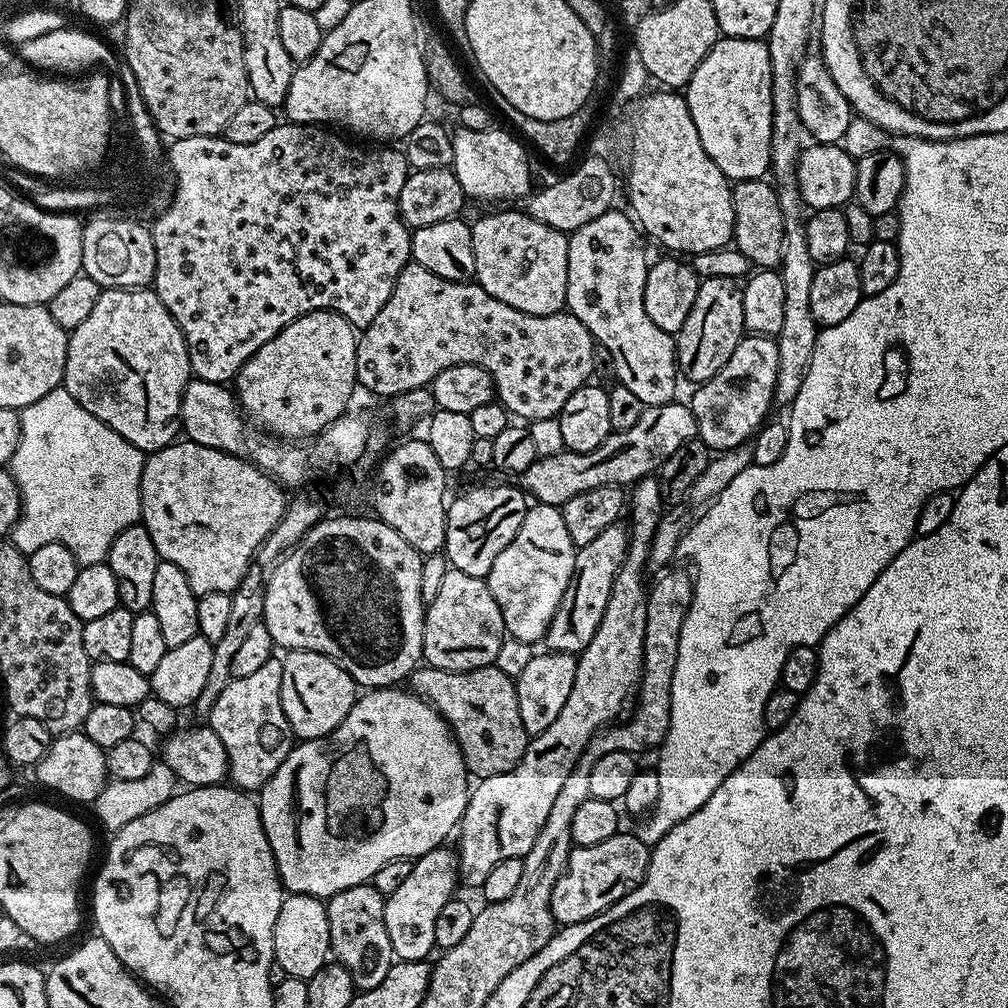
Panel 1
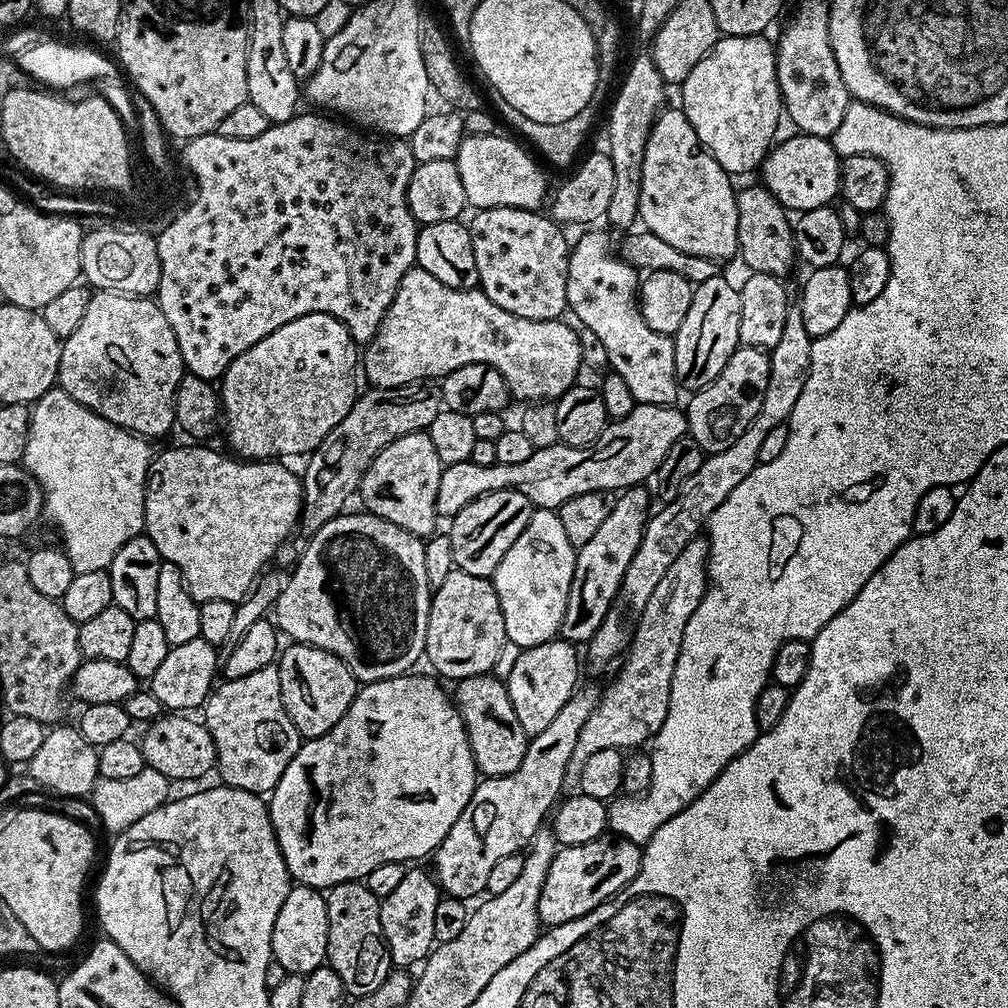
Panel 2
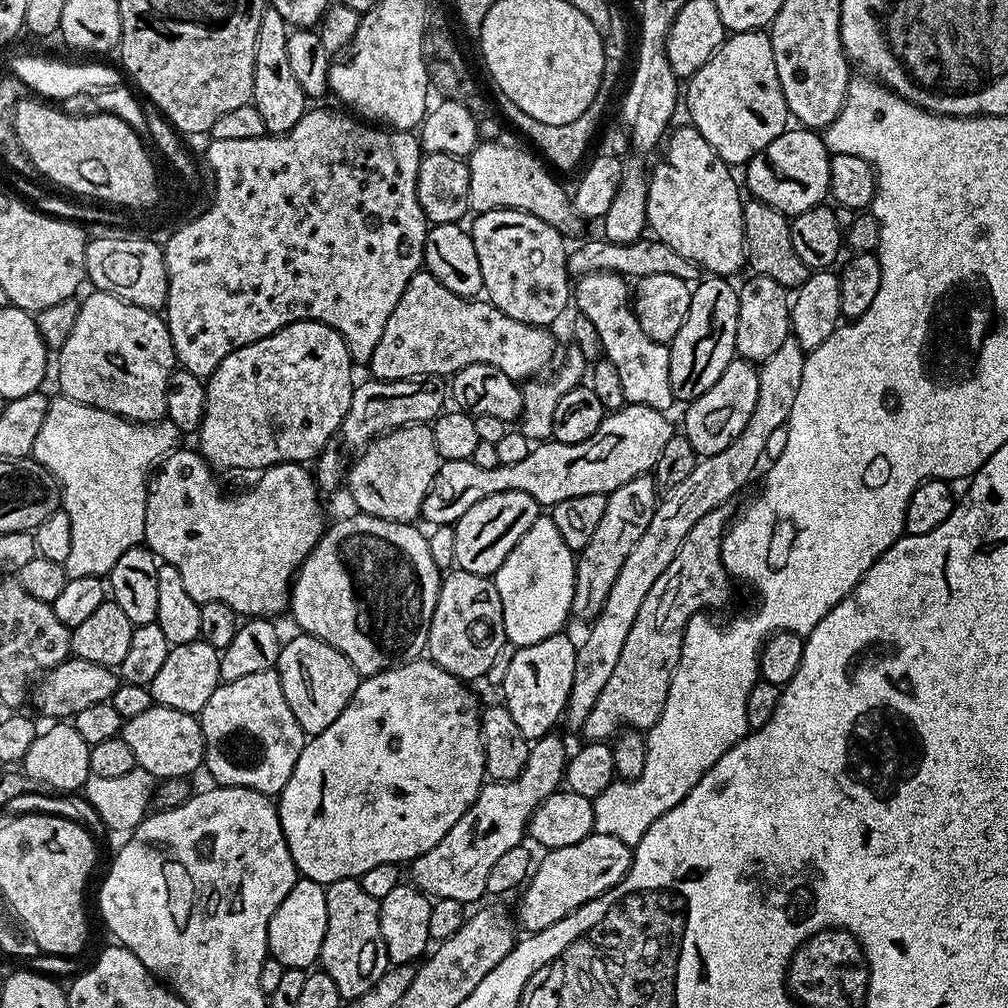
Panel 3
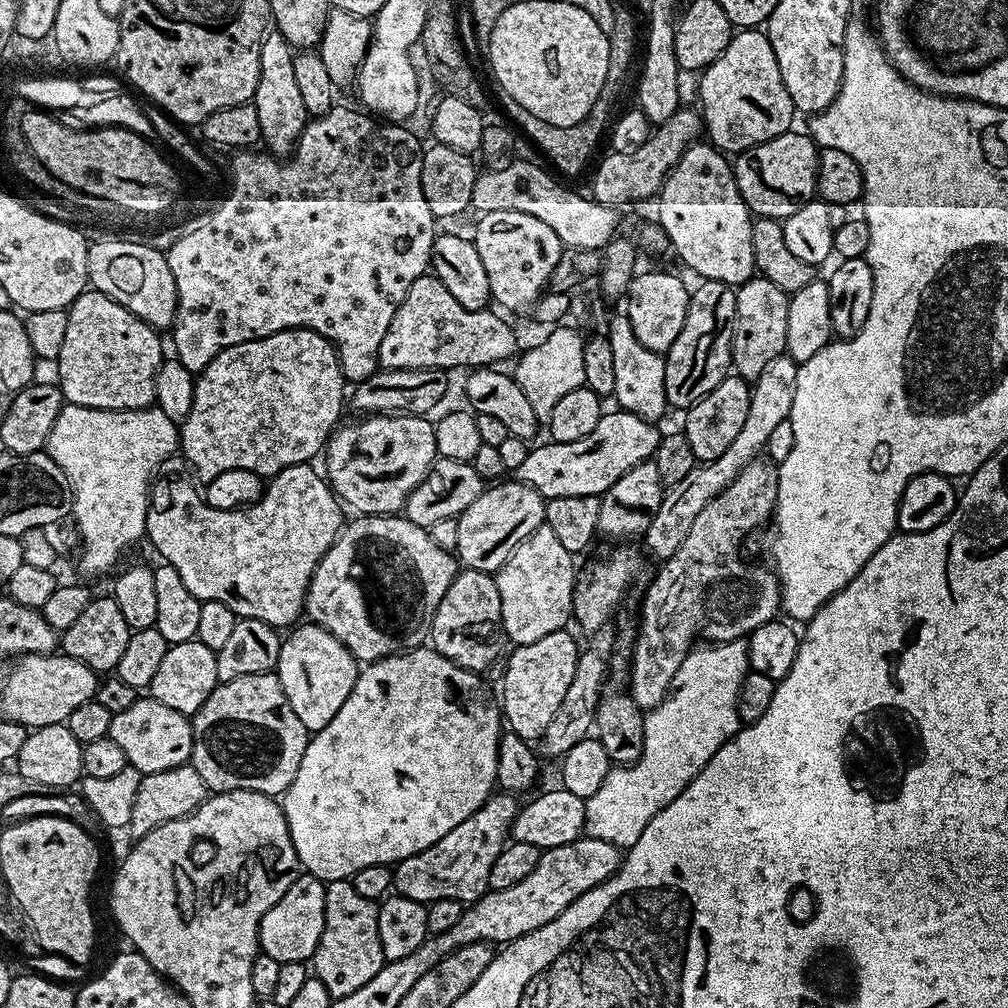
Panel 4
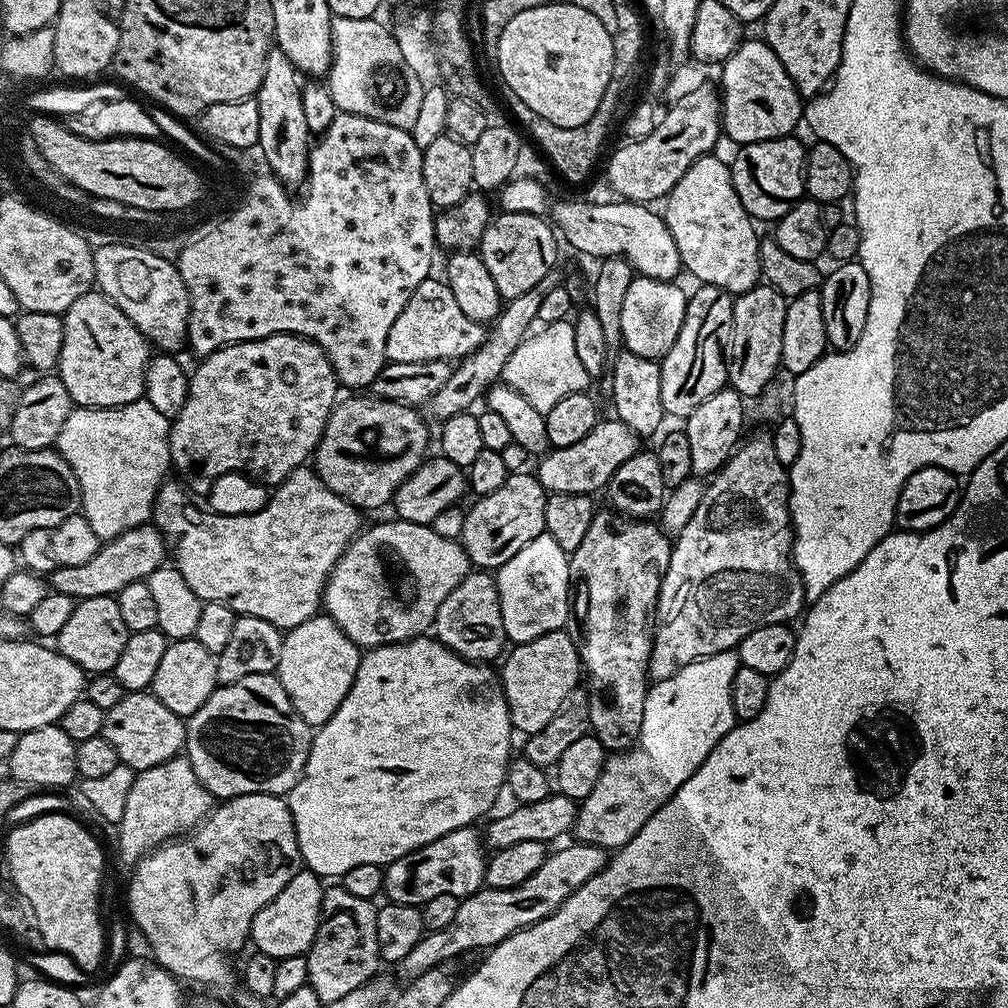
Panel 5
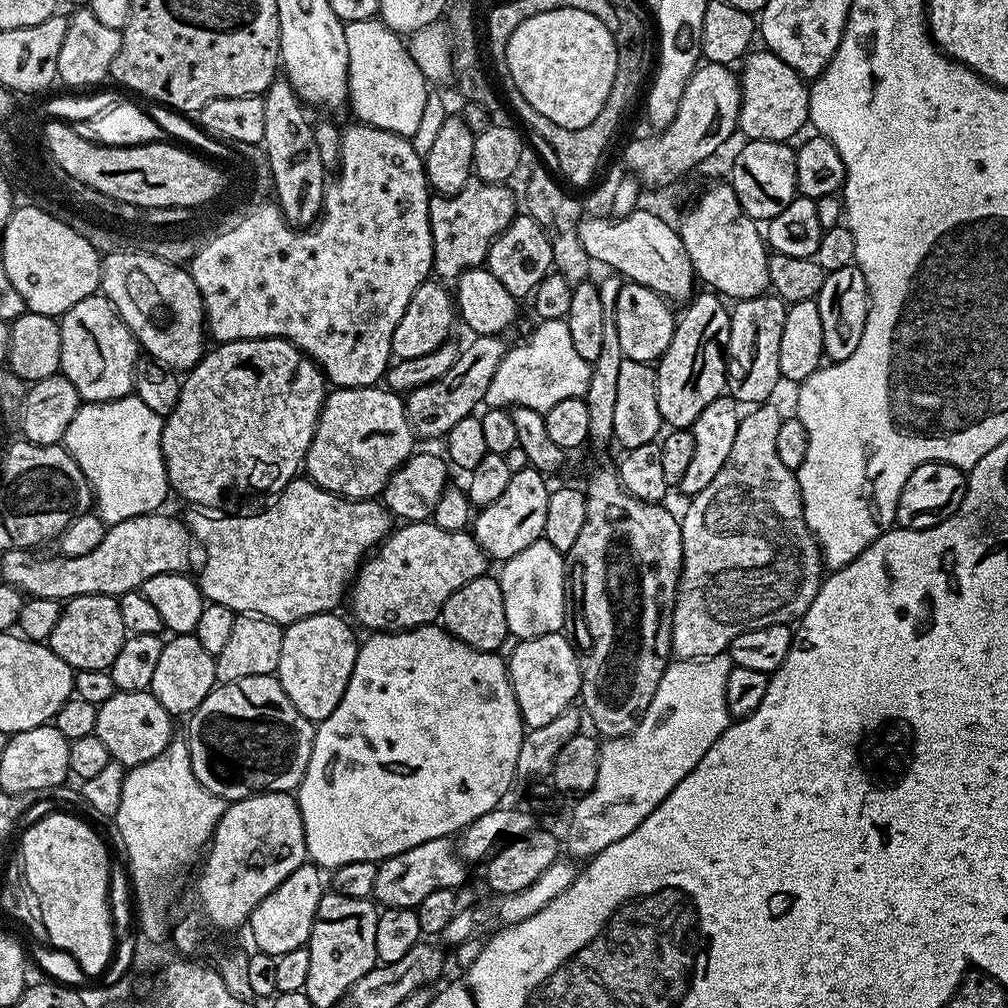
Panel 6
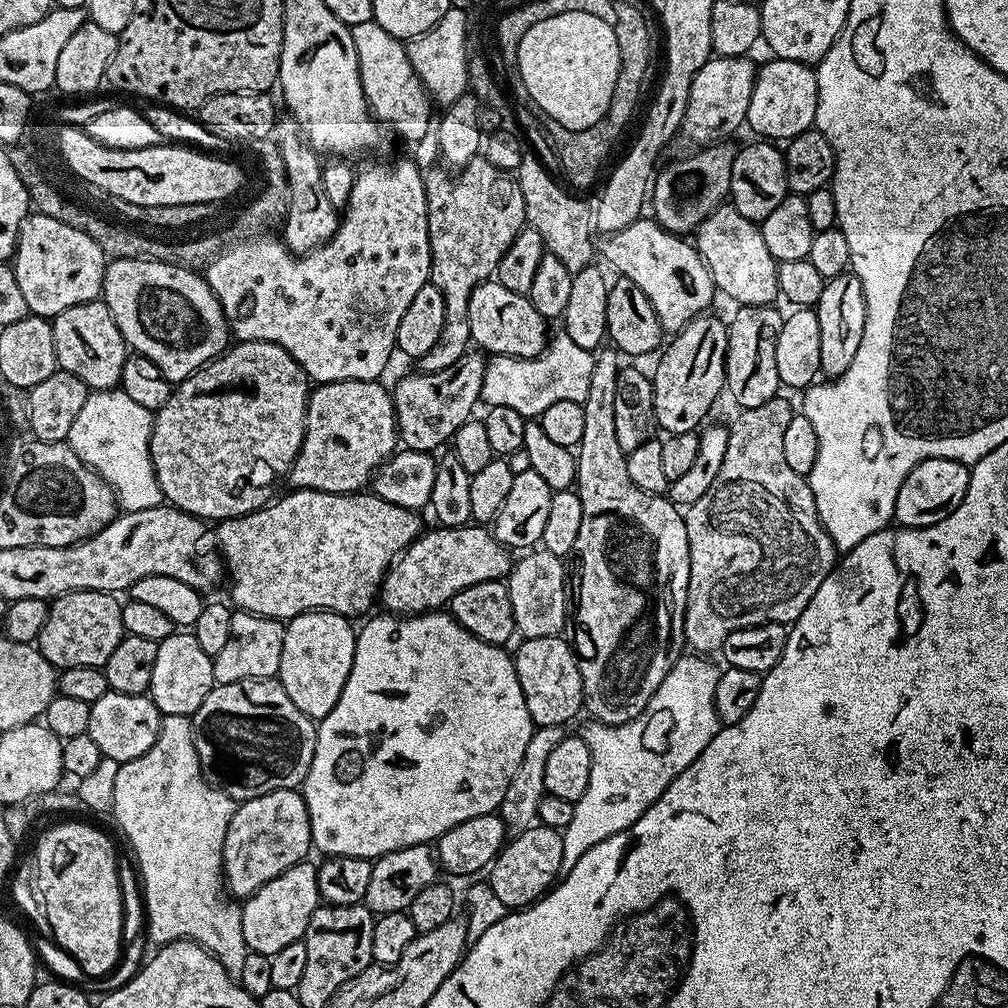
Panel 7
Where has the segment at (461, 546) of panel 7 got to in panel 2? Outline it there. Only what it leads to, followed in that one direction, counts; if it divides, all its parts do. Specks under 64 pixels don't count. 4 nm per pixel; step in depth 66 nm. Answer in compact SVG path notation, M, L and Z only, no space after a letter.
M367 510L359 511L352 513L349 511L347 514L334 517L330 522L326 522L326 526L318 529L314 535L307 537L304 544L304 553L295 561L289 575L289 581L286 583L286 588L274 607L274 623L277 629L289 641L298 644L309 644L310 646L321 648L330 654L334 654L351 670L357 681L364 684L373 684L376 680L385 680L386 678L394 678L395 676L411 673L415 669L412 667L419 660L422 660L424 647L426 646L426 622L430 614L432 593L434 590L430 586L430 578L426 574L425 541L421 537L402 530L402 526L394 526L394 522L386 522L386 518L374 516Z

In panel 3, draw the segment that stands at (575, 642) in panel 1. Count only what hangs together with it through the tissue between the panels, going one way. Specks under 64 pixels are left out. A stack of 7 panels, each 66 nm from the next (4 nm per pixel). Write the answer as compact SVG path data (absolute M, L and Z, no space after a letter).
M651 475L639 476L630 478L626 486L618 486L618 490L607 493L607 497L606 514L602 514L598 530L594 530L590 542L578 553L576 561L572 616L585 622L596 619L610 594L610 586L614 586L614 578L618 578L618 570L622 570L622 562L626 562L630 550L638 546L638 538L646 534L646 526L650 526L650 518L654 518L656 513L658 489Z

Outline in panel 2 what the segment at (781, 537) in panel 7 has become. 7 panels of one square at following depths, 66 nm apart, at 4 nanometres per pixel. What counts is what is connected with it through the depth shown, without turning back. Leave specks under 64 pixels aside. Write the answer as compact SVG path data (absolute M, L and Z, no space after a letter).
M693 538L682 554L674 558L654 594L650 594L650 602L646 602L638 614L637 620L640 621L635 621L632 639L622 656L624 665L620 673L612 685L599 695L596 708L590 718L586 718L586 726L582 726L578 734L578 742L574 742L574 754L570 754L564 775L565 785L579 785L582 766L586 766L586 761L593 754L615 748L639 749L662 730L662 722L666 722L666 714L670 710L670 686L682 646L682 634L686 634L686 622L690 622L690 614L698 610L698 602L702 602L710 587L707 562L707 539Z

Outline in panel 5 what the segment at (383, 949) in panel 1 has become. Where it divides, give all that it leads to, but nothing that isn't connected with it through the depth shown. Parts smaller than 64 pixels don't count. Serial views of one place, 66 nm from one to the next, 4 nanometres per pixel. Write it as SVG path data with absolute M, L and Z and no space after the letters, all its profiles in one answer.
M343 886L325 887L320 907L320 925L312 948L307 952L308 985L318 994L321 1005L346 998L350 990L358 990L377 975L382 961L378 950L377 905L366 898L354 898Z

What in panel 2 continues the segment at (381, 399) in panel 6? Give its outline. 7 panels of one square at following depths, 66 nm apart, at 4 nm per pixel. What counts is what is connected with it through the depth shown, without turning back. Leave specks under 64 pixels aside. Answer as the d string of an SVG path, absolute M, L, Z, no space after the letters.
M427 431L411 432L390 442L372 460L360 478L359 499L364 499L363 507L372 515L386 518L386 522L394 522L394 526L402 526L410 534L427 538L437 531L436 499L441 467Z

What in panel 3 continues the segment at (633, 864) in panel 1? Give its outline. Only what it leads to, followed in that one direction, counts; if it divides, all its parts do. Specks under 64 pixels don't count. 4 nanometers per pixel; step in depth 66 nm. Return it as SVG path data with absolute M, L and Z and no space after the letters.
M595 830L582 838L582 842L574 842L574 846L545 851L519 893L520 905L516 908L515 916L519 927L528 934L541 932L554 926L554 922L562 922L562 918L586 902L606 894L606 890L618 886L618 882L622 882L630 870L632 853L633 849L626 842Z

